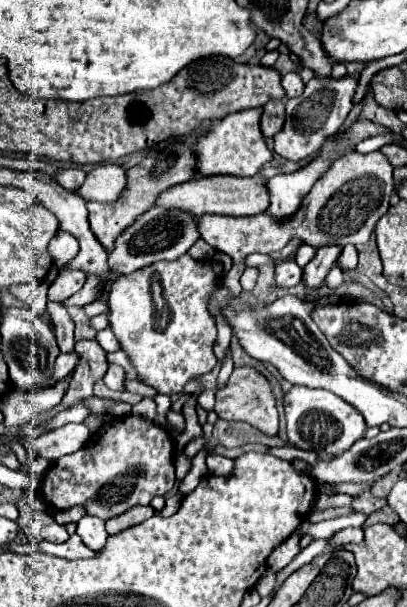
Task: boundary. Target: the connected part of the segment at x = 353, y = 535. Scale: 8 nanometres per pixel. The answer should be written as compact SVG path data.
M345 528L345 530L337 532L337 534L333 534L333 538L331 538L331 546L335 546L335 544L347 544L347 542L361 544L363 542L363 528Z

